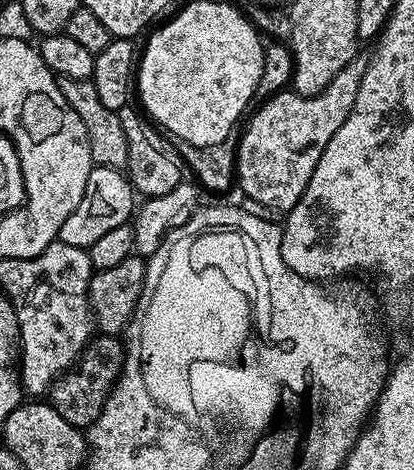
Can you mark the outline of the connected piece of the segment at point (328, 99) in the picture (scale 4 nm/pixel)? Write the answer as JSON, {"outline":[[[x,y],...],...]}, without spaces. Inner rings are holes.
{"outline":[[[354,57],[322,92],[314,96],[281,92],[263,103],[260,111],[252,119],[247,119],[248,127],[238,138],[238,190],[240,186],[241,192],[260,206],[281,212],[292,210],[306,192],[306,184],[310,184],[310,176],[314,176],[314,168],[318,168],[318,160],[322,160],[326,144],[330,144],[330,140],[334,140],[334,132],[346,124],[346,116],[350,116],[354,100],[358,100],[358,88],[368,64],[367,57]]]}

